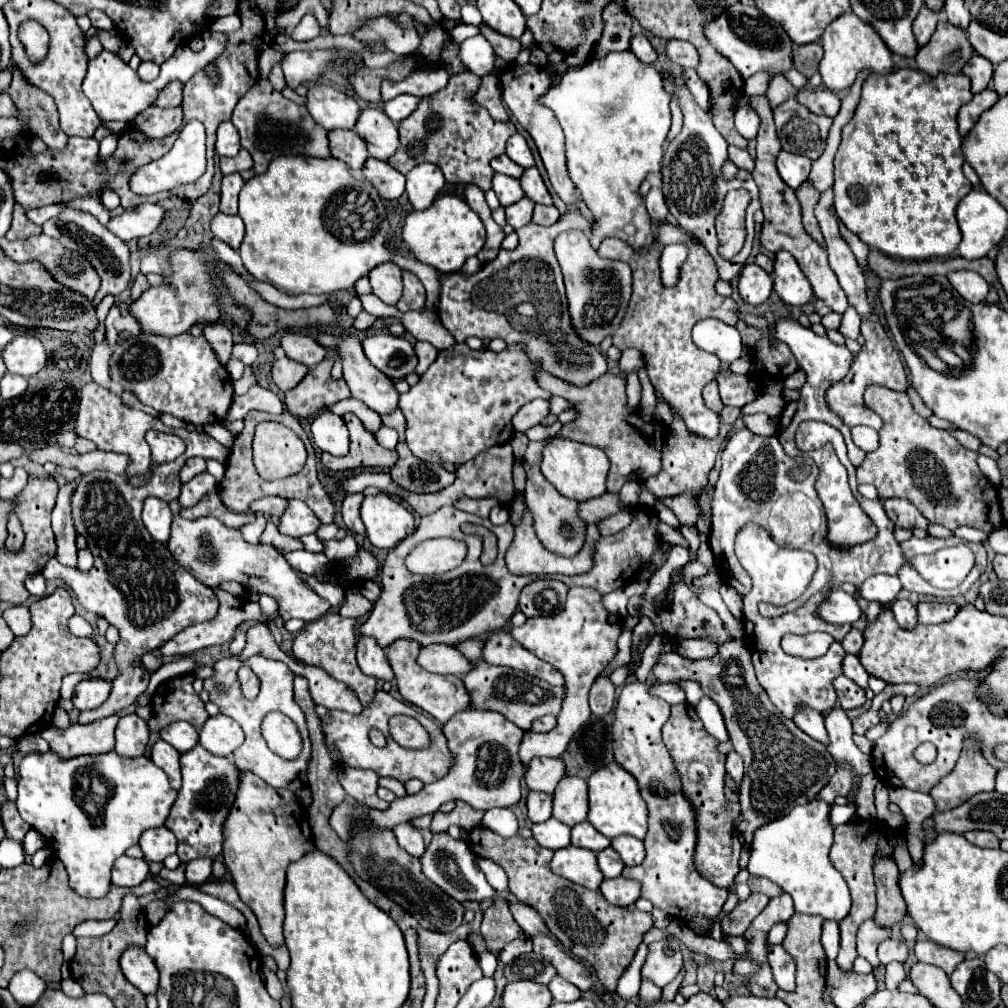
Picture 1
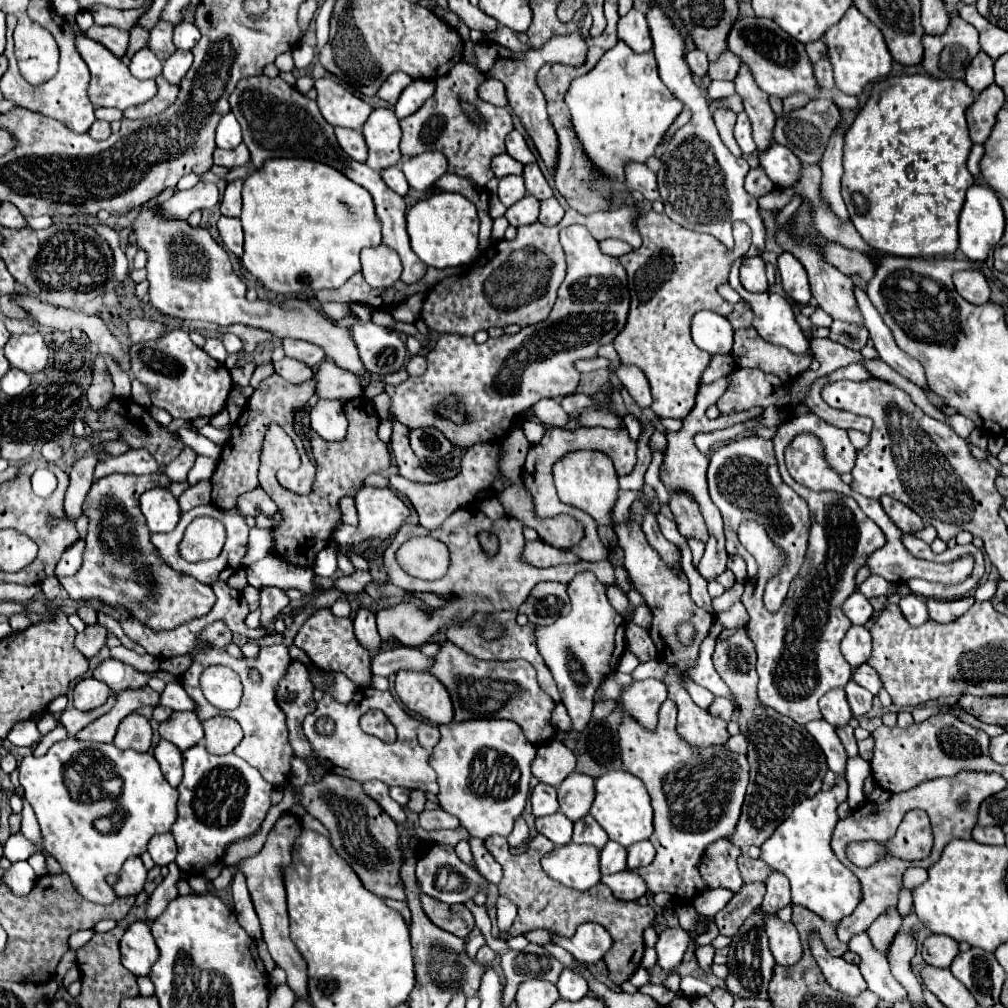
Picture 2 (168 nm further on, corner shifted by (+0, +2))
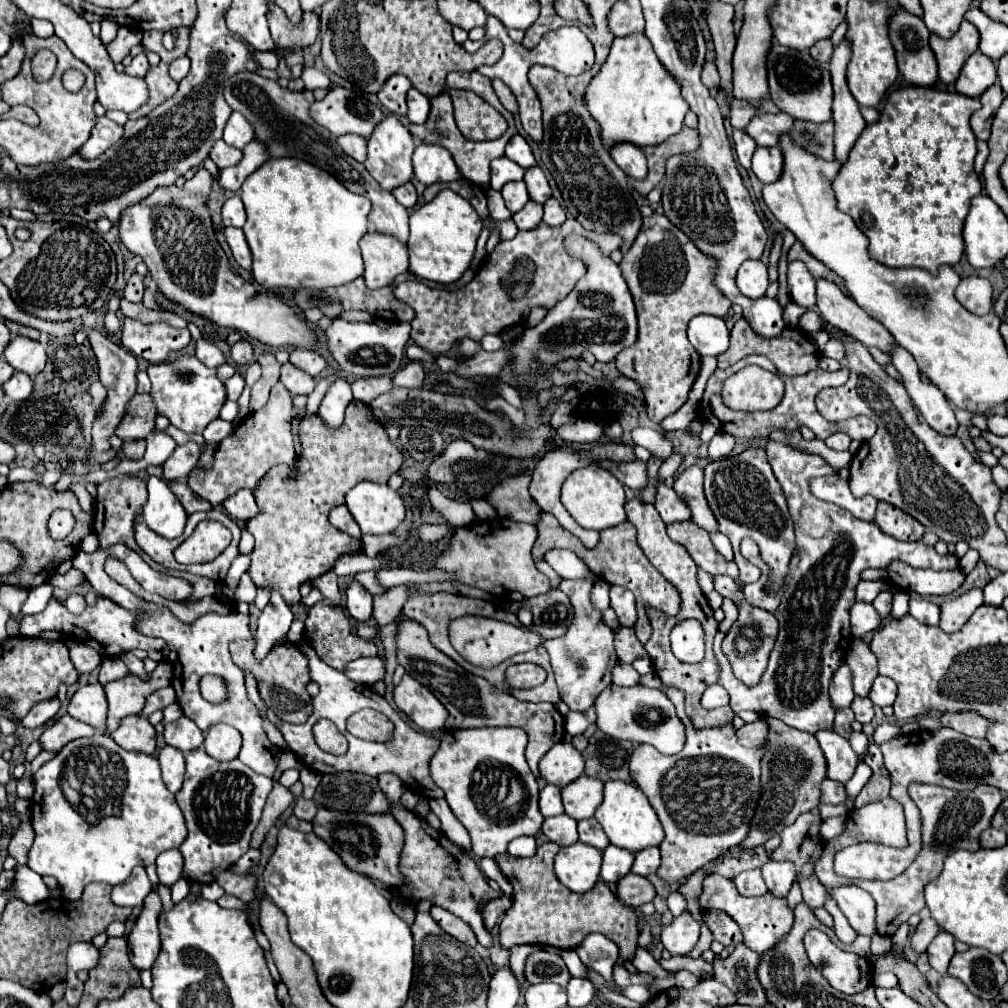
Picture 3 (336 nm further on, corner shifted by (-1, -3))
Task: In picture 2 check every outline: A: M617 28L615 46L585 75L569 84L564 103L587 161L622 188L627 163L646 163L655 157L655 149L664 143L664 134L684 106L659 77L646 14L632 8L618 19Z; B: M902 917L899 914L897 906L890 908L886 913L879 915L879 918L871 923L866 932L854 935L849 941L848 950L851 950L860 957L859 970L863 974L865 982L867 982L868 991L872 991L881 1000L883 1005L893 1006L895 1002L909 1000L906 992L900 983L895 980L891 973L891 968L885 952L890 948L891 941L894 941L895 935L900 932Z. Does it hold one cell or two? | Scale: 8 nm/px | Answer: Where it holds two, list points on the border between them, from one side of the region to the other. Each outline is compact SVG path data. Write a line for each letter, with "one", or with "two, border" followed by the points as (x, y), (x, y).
A: two, border (618, 40), (626, 42), (636, 52), (651, 52)
B: two, border (866, 931), (866, 935), (871, 943), (883, 953)

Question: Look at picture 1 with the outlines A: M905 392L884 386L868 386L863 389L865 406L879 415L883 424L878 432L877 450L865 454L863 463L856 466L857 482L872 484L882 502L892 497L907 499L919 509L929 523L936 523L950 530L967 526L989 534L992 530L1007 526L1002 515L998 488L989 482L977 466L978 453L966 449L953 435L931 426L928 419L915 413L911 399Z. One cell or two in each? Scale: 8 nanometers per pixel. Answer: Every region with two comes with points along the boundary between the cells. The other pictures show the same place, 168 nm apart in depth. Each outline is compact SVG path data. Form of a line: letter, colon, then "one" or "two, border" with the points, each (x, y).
A: one

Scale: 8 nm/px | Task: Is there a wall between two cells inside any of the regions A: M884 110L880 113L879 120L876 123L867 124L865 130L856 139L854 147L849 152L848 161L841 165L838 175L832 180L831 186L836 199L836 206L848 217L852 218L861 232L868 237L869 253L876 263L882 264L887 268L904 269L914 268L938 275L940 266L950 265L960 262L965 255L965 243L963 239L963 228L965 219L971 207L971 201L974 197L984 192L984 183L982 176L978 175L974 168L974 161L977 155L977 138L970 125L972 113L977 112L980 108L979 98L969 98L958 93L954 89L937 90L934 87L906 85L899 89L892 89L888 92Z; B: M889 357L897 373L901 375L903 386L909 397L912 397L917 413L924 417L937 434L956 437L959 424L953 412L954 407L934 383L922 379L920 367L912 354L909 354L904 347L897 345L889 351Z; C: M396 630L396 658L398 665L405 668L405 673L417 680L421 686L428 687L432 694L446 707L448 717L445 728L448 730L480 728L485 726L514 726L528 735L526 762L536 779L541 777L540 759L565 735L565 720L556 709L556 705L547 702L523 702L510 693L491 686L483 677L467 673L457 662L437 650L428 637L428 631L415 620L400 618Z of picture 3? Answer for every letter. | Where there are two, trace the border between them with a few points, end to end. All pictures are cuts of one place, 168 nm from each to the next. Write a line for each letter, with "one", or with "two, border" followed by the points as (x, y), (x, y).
A: one
B: one
C: one

